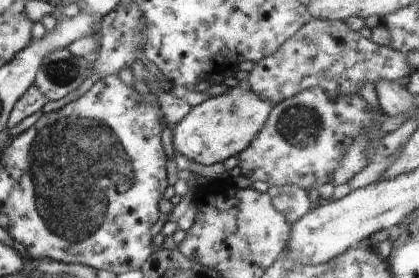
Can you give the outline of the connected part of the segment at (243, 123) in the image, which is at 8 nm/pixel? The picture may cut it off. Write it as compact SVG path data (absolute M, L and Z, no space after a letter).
M240 86L229 88L221 95L192 106L190 112L173 129L174 147L184 157L202 165L223 162L228 157L237 156L254 141L263 130L272 106L270 101L256 95L252 89L241 89Z

